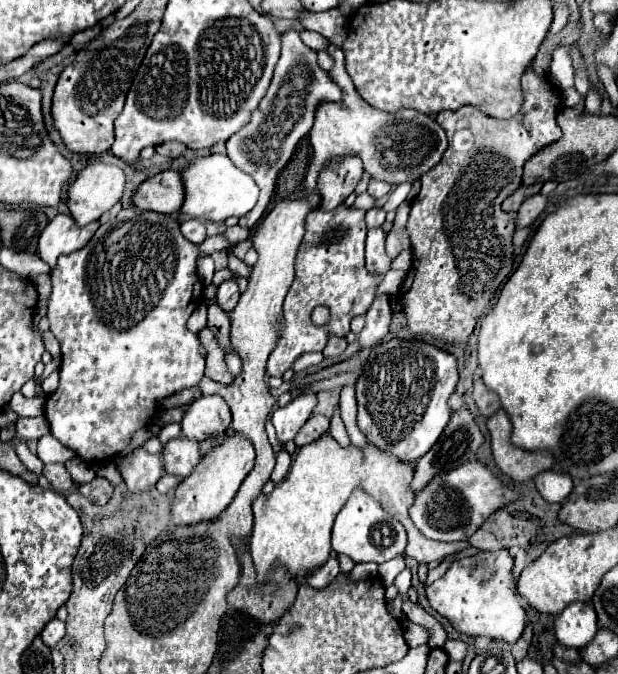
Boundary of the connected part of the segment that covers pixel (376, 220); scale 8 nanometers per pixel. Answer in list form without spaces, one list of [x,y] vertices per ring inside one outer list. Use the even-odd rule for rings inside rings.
[[[375,208],[367,212],[367,228],[379,228],[385,222],[385,210]]]

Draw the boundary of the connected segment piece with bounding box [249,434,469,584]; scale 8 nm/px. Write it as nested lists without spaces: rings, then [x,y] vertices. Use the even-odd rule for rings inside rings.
[[[329,434],[307,444],[305,448],[299,448],[299,452],[295,454],[295,460],[291,462],[291,468],[289,468],[287,476],[283,478],[283,482],[275,484],[271,494],[259,494],[253,502],[255,524],[253,524],[253,534],[249,538],[249,552],[253,558],[255,570],[257,570],[259,584],[265,582],[273,574],[275,566],[287,568],[287,572],[291,576],[297,576],[297,578],[305,578],[307,574],[319,570],[329,560],[331,526],[335,522],[335,516],[347,504],[349,496],[357,488],[365,490],[369,496],[373,496],[381,504],[381,508],[385,508],[385,512],[389,512],[393,518],[401,520],[401,524],[407,530],[405,554],[415,558],[417,562],[441,560],[441,558],[447,558],[449,554],[453,554],[457,550],[467,548],[469,542],[437,542],[437,540],[429,540],[429,538],[421,536],[421,532],[417,532],[417,526],[413,524],[413,520],[409,520],[409,506],[413,504],[413,492],[409,490],[409,482],[413,476],[413,468],[415,468],[415,464],[401,464],[399,460],[393,460],[391,456],[387,456],[385,452],[377,450],[371,444],[365,450],[359,450],[355,446],[341,448]]]

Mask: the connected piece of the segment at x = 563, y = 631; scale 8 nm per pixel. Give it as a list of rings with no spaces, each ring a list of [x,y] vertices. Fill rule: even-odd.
[[[591,602],[569,604],[555,618],[555,636],[557,642],[565,648],[575,648],[575,650],[585,648],[595,638],[597,630],[599,624]]]

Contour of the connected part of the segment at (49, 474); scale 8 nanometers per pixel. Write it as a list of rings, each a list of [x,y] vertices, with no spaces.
[[[45,464],[45,470],[43,470],[43,476],[51,482],[53,490],[57,492],[65,492],[71,488],[71,476],[67,474],[65,466],[63,464]]]

